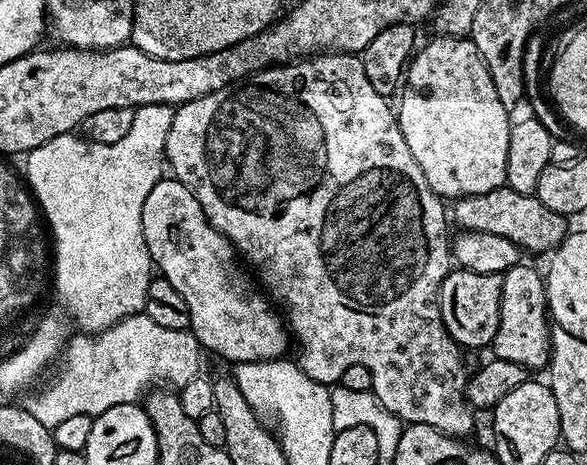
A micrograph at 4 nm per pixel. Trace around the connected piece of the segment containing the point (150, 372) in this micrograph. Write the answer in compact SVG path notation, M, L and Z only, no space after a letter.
M143 313L139 315L128 315L122 321L108 327L104 331L99 331L94 334L78 331L75 332L75 334L76 335L74 336L71 334L65 342L60 357L60 362L62 361L63 365L59 369L56 378L53 379L48 388L46 388L42 393L30 398L28 403L25 402L24 405L25 410L29 411L32 416L36 417L37 420L42 423L42 425L46 425L50 429L57 427L59 422L66 421L67 418L76 416L90 416L92 418L96 418L97 416L106 412L106 410L113 408L116 404L128 404L137 402L153 385L164 384L165 386L173 388L182 387L188 384L197 375L198 369L200 367L200 355L202 356L202 348L196 339L196 335L193 334L191 330L184 331L162 328L162 325L155 324L154 321L150 320L148 315Z

